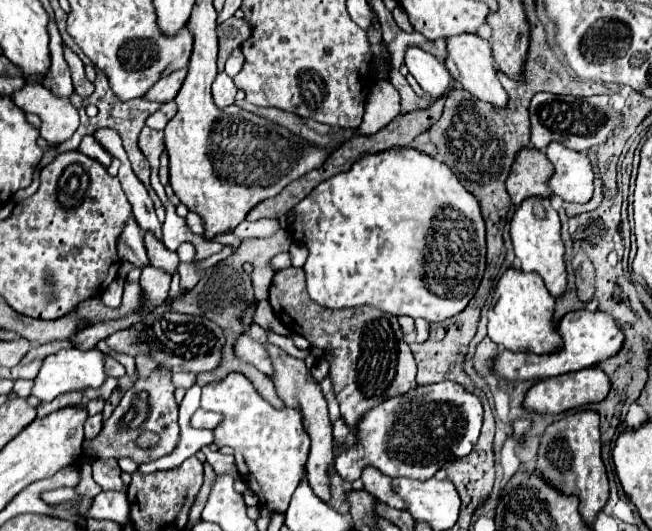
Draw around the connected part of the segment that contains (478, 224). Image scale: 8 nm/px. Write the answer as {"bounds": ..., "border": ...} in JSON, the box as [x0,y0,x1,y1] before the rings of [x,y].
{"bounds":[286,147,486,321],"border":[[[412,147],[364,153],[348,171],[318,183],[294,207],[294,221],[286,231],[310,251],[304,265],[308,295],[332,309],[370,305],[392,315],[442,321],[468,305],[486,267],[484,221],[476,197],[460,185],[446,163]]]}

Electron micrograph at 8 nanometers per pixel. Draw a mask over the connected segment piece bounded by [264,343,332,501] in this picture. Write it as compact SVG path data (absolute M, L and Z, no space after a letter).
M266 343L264 345L270 360L272 367L274 367L274 375L272 375L272 381L274 381L274 387L276 387L276 393L278 397L286 403L286 405L300 405L302 413L304 413L304 421L308 421L308 435L312 439L312 445L310 445L310 457L308 457L308 481L312 485L312 489L316 491L316 495L324 501L330 499L330 491L328 491L328 477L326 477L326 469L328 469L328 463L332 463L332 425L330 425L330 419L328 419L328 409L326 409L326 401L320 393L320 385L314 383L312 375L308 375L308 369L304 365L304 361L300 359L294 359L290 355L286 354L279 347Z

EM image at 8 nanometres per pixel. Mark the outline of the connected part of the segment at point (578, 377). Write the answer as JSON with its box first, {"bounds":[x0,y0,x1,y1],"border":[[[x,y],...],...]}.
{"bounds":[524,367,608,413],"border":[[[588,367],[588,369],[580,369],[580,371],[572,371],[566,375],[558,375],[558,377],[548,377],[542,381],[536,381],[524,395],[524,409],[528,413],[562,413],[562,411],[570,411],[576,407],[582,407],[586,403],[596,403],[602,401],[608,395],[608,377],[596,369],[596,367]]]}

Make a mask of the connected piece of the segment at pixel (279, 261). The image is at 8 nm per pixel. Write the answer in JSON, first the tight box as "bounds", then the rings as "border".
{"bounds":[270,252,291,271],"border":[[[282,252],[274,256],[270,262],[273,271],[282,270],[291,266],[289,252]]]}

